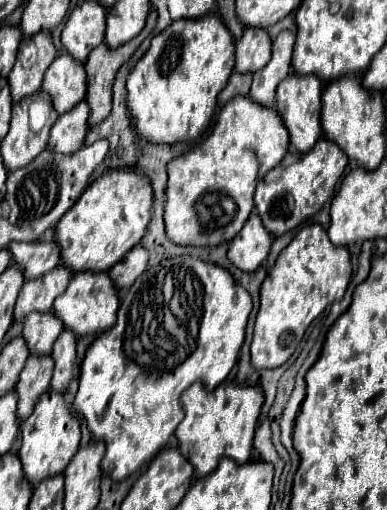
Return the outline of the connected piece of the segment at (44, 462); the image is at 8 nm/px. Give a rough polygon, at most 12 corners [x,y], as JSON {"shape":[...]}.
{"shape":[[54,390],[22,422],[24,476],[62,474],[80,422]]}

